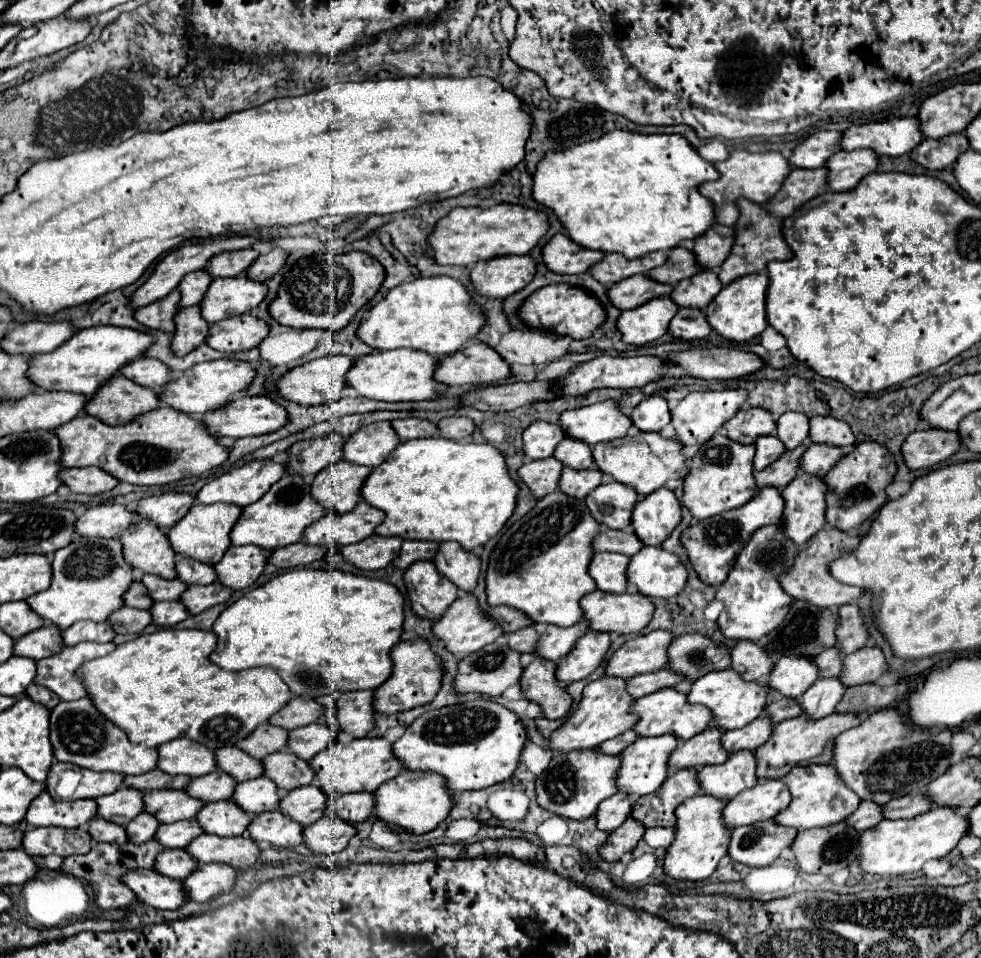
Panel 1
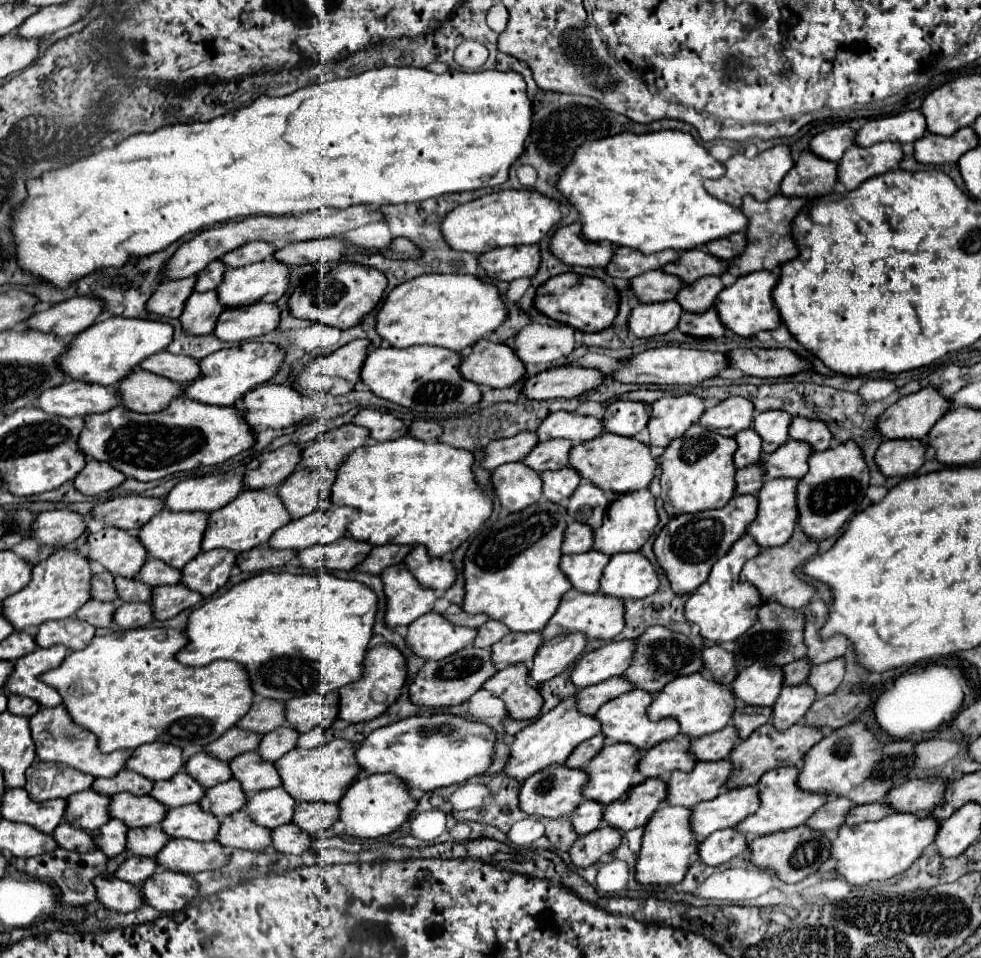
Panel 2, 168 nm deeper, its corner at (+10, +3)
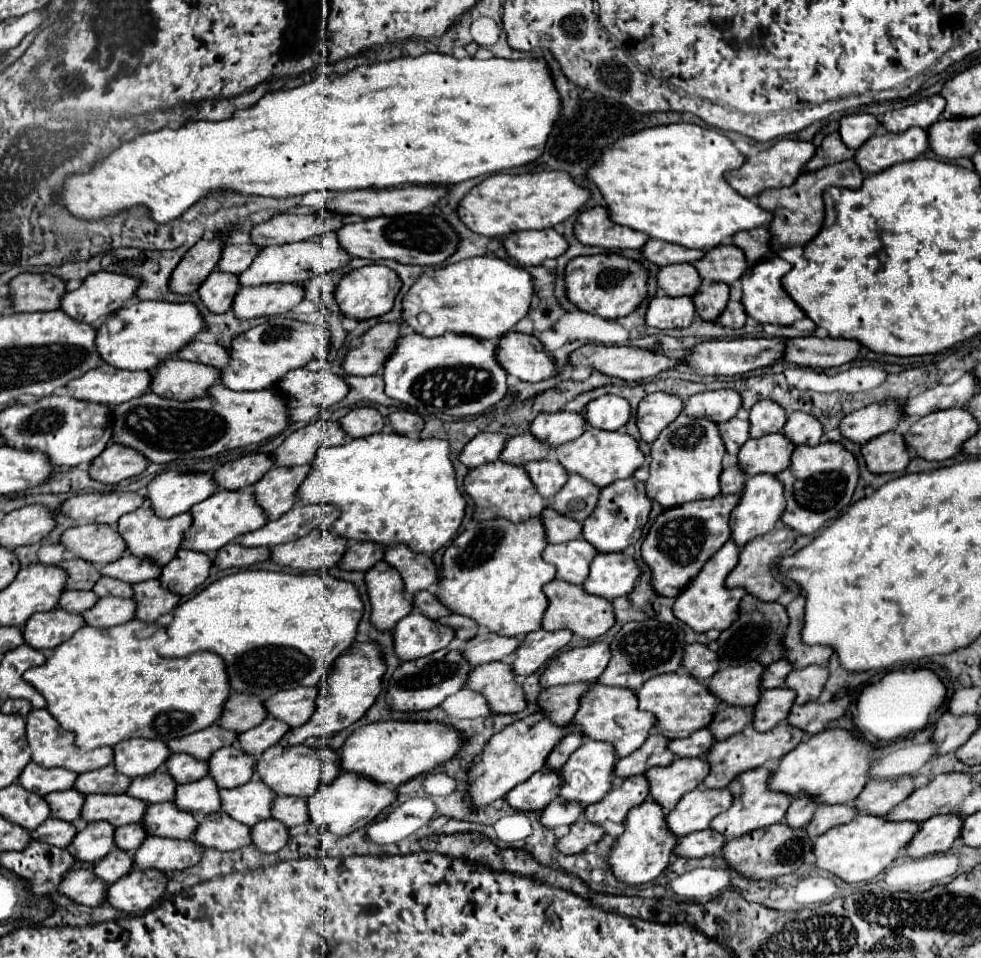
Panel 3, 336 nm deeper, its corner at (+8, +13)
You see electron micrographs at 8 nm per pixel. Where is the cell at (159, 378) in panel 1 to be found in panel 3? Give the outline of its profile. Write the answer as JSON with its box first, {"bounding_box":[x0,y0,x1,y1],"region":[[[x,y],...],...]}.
{"bounding_box":[174,341,228,369],"region":[[[192,341],[188,347],[182,347],[178,355],[174,357],[186,359],[186,361],[198,361],[204,365],[212,365],[216,369],[222,369],[228,363],[226,349],[222,349],[220,345],[210,345],[210,343],[200,343],[200,341]]]}

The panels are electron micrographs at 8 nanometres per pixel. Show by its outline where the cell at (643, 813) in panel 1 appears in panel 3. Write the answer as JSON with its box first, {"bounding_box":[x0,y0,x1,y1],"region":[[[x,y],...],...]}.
{"bounding_box":[584,775,650,825],"region":[[[644,775],[628,777],[626,781],[618,783],[614,791],[610,791],[610,795],[606,795],[606,799],[602,799],[600,803],[586,805],[584,817],[598,825],[604,825],[606,821],[624,823],[630,809],[644,803],[648,795],[650,795],[650,783]]]}

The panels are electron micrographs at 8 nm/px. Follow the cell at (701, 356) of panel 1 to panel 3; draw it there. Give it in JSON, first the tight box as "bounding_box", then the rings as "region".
{"bounding_box":[782,337,858,367],"region":[[[798,337],[786,339],[782,359],[800,367],[840,367],[858,357],[858,343],[850,339],[818,339]]]}

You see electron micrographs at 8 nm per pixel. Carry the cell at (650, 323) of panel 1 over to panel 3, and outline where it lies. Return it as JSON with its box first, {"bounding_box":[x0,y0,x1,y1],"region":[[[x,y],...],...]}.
{"bounding_box":[646,297,694,329],"region":[[[652,297],[646,309],[646,325],[656,329],[688,327],[694,317],[694,303],[690,297]]]}

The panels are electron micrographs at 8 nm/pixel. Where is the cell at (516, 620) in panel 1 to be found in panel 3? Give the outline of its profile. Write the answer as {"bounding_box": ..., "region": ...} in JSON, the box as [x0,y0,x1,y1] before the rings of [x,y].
{"bounding_box":[414,591,452,619],"region":[[[418,591],[414,595],[414,607],[420,609],[430,619],[442,619],[452,615],[452,611],[438,601],[438,595],[434,591]]]}

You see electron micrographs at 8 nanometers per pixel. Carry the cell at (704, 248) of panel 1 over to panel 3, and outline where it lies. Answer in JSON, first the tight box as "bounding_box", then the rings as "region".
{"bounding_box":[732,227,770,263],"region":[[[758,227],[758,229],[748,229],[748,231],[738,231],[732,237],[732,243],[736,247],[740,247],[746,255],[746,259],[750,263],[756,263],[760,257],[764,257],[766,253],[770,253],[770,235],[766,235],[766,227]]]}

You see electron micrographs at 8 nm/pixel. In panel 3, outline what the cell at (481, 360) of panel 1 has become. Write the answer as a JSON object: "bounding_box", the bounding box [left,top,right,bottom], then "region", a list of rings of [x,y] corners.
{"bounding_box":[496,333,556,381],"region":[[[506,333],[500,337],[496,349],[496,361],[508,373],[520,381],[542,381],[556,373],[554,361],[546,355],[542,343],[534,335]]]}

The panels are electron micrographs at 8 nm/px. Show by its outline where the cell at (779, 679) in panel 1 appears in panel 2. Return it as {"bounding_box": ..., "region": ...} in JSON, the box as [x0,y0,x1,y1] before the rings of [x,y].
{"bounding_box":[732,665,782,707],"region":[[[750,665],[736,675],[732,691],[746,705],[772,707],[782,691],[782,671],[778,667]]]}

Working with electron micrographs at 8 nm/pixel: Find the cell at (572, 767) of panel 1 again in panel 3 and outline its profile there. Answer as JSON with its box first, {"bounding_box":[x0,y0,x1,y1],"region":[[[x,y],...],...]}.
{"bounding_box":[508,767,562,811],"region":[[[542,767],[528,781],[520,783],[508,793],[508,803],[518,811],[546,809],[562,789],[562,773],[552,767]]]}

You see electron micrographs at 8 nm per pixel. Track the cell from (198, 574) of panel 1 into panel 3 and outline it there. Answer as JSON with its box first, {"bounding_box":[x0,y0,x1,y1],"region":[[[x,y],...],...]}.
{"bounding_box":[100,553,162,583],"region":[[[126,553],[122,559],[104,565],[100,569],[100,573],[116,577],[126,583],[140,583],[140,581],[148,581],[148,579],[158,579],[162,575],[162,567],[150,563],[148,559],[140,559],[132,553]]]}

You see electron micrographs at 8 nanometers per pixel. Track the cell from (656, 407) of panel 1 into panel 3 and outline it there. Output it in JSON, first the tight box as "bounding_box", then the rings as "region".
{"bounding_box":[584,395,630,431],"region":[[[602,395],[588,403],[584,415],[592,427],[618,431],[630,421],[630,403],[618,395]]]}

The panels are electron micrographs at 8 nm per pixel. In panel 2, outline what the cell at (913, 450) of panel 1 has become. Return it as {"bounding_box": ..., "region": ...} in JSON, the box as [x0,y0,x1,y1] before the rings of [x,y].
{"bounding_box":[874,439,926,477],"region":[[[888,439],[876,449],[874,461],[886,477],[914,475],[924,463],[926,445],[918,439]]]}

